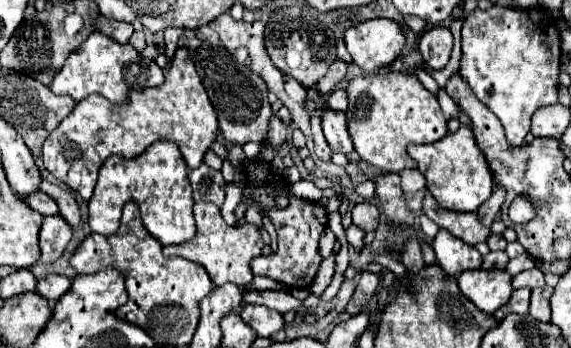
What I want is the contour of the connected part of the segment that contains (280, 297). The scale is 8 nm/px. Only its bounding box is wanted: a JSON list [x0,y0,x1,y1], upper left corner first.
[244,291,302,313]

